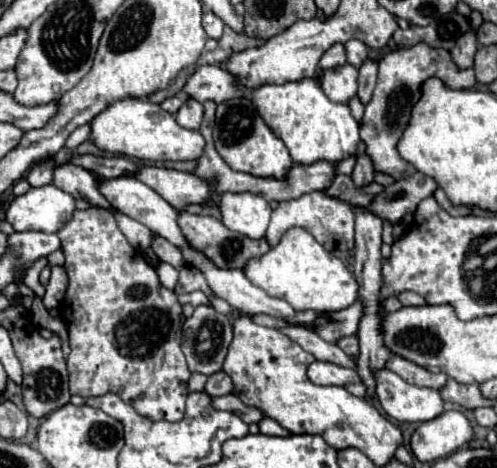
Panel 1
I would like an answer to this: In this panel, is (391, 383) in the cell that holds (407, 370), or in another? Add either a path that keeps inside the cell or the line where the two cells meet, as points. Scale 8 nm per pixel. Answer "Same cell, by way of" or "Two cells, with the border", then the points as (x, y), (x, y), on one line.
Two cells, with the border (385, 368), (394, 371), (404, 381), (410, 382), (412, 385), (440, 391)

